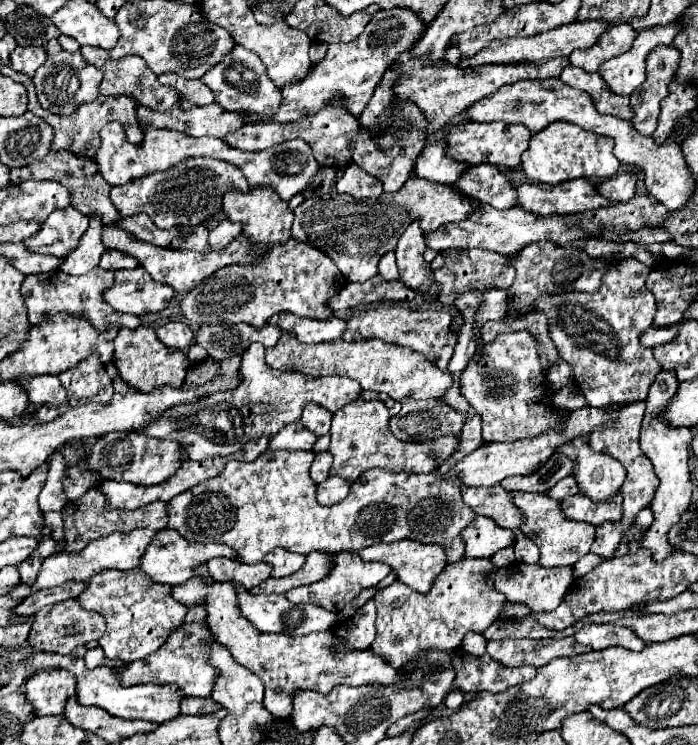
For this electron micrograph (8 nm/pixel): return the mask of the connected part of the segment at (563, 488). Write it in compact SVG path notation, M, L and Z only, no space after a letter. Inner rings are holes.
M567 477L567 479L561 479L547 495L553 497L553 499L557 499L557 501L561 501L567 495L575 495L575 493L579 493L579 485L577 485L575 477Z

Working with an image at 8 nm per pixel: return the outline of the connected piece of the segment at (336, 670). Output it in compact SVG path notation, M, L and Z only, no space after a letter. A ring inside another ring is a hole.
M189 579L183 585L171 587L171 595L175 601L183 603L185 607L205 605L207 617L205 623L215 631L217 641L223 643L233 659L253 671L265 685L265 707L277 719L289 719L291 709L289 701L293 691L297 689L311 689L319 693L329 693L337 685L367 685L367 683L383 683L387 687L395 687L403 683L401 669L393 669L385 663L379 655L373 655L371 649L367 651L349 651L339 637L331 631L323 633L309 633L309 635L285 635L285 633L261 633L247 621L237 603L237 591L231 583L211 583L207 585L205 579ZM333 645L339 645L339 651L333 651Z

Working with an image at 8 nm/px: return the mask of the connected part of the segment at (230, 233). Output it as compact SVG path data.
M225 219L225 221L221 221L221 223L209 233L209 245L211 245L213 249L223 249L223 247L227 247L235 237L241 235L241 229L243 229L241 223L233 223L233 221Z

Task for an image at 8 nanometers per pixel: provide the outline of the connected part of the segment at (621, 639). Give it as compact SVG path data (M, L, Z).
M583 625L577 633L575 639L583 645L589 645L595 651L603 651L609 647L625 647L631 651L641 651L647 643L641 641L631 627L619 627L619 625Z

